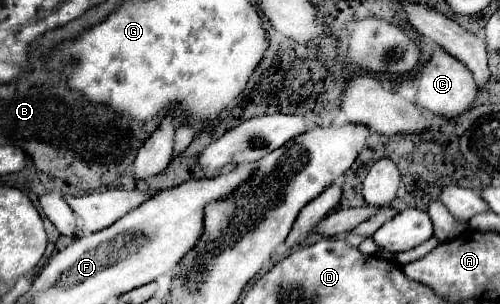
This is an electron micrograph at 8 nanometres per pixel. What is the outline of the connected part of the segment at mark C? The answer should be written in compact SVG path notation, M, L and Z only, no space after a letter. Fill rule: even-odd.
M435 49L431 59L425 63L425 67L419 73L415 103L445 119L457 119L459 115L467 113L475 105L475 101L477 101L477 85L473 73L469 73L469 69L461 65L461 61L457 61L443 49Z

